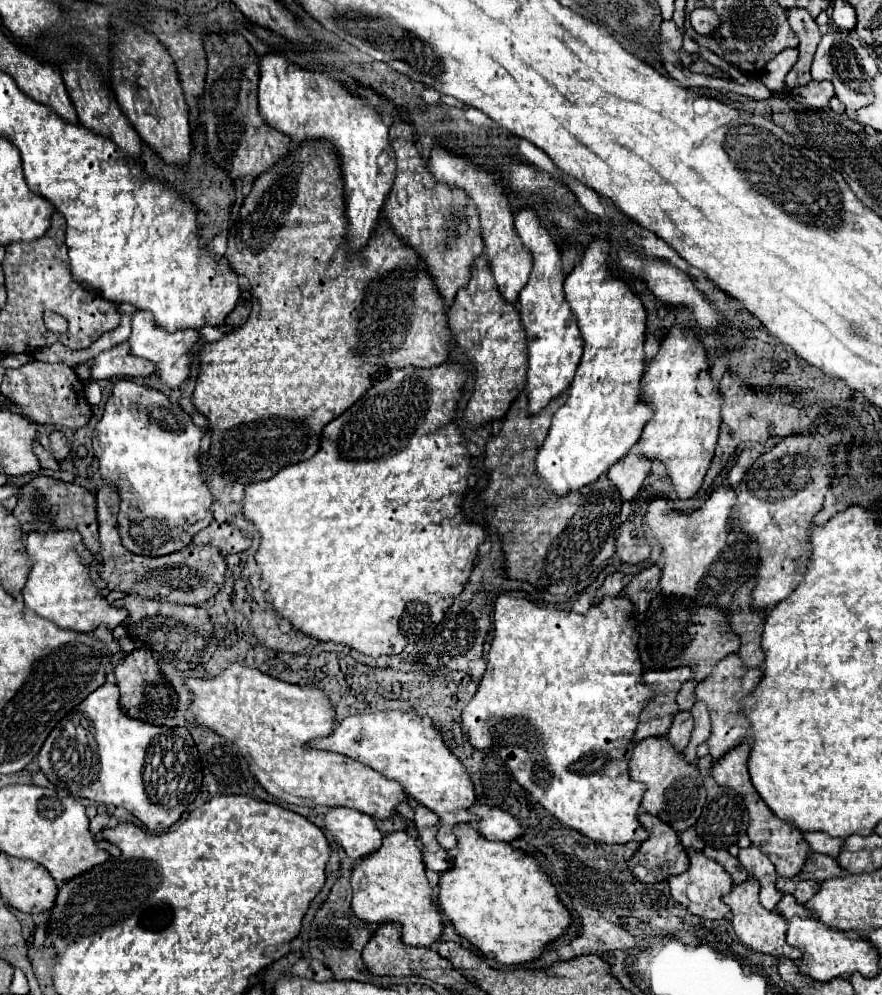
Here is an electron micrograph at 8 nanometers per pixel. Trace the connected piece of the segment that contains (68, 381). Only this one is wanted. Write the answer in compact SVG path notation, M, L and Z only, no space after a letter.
M27 362L21 368L7 370L1 384L1 394L13 402L23 416L27 416L37 426L55 426L77 430L91 418L91 406L85 400L85 386L77 378L75 370L65 364L45 364Z

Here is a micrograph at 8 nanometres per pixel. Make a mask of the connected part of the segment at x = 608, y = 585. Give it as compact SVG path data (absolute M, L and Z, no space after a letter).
M611 574L611 576L607 576L605 578L605 582L601 584L601 588L597 590L597 596L595 596L595 602L599 602L601 598L605 598L605 596L619 596L621 594L621 590L623 590L623 586L625 586L625 576L623 574Z

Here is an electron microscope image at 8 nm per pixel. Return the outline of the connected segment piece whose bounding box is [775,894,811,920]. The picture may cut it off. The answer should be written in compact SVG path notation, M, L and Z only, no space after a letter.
M785 894L785 896L781 898L781 902L777 904L775 912L781 914L785 920L791 920L793 916L799 916L799 918L811 918L811 912L807 912L805 906L797 904L797 900L795 900L791 894Z

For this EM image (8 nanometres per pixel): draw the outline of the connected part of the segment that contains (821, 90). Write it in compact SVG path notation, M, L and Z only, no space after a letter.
M821 80L821 82L809 82L805 86L797 86L791 90L791 98L799 104L805 104L809 108L821 108L821 106L827 106L829 98L835 96L833 92L833 84L829 80Z

